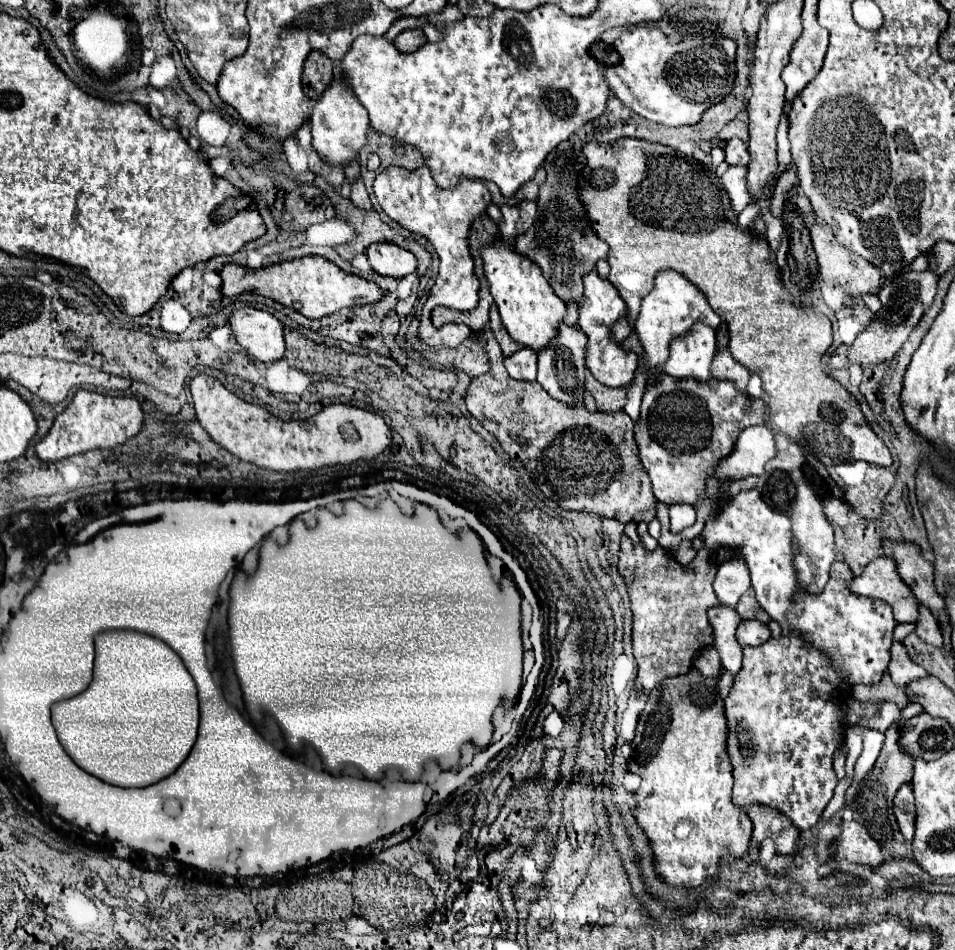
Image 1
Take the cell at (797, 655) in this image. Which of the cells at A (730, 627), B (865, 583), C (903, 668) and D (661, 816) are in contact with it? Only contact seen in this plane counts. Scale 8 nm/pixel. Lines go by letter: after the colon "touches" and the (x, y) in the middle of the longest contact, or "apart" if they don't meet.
A: touches (742, 660)
B: apart
C: apart
D: touches (730, 757)

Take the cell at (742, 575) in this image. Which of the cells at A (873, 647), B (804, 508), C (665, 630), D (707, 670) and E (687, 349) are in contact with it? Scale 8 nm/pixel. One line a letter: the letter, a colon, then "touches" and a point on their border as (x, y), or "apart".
A: touches (747, 567)
B: apart
C: touches (713, 586)
D: apart
E: apart

